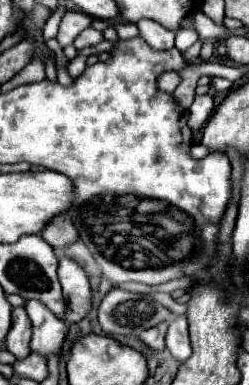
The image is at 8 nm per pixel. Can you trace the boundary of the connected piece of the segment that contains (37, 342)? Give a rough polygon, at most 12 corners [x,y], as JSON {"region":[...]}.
{"region":[[26,300],[32,350],[58,354],[68,326],[42,302]]}

